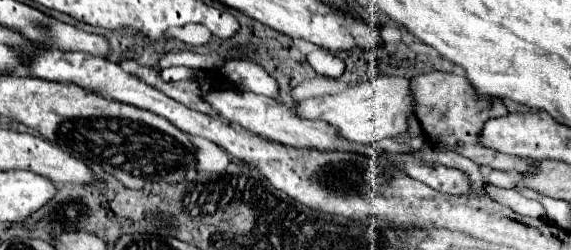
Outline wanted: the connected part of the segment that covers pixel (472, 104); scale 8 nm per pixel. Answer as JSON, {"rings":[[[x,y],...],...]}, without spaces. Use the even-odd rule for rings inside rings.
{"rings":[[[431,71],[431,73],[413,77],[411,91],[413,91],[413,99],[415,99],[415,115],[417,115],[423,131],[429,135],[429,141],[447,143],[447,147],[451,147],[453,151],[459,151],[461,155],[475,161],[477,165],[487,165],[487,167],[501,169],[501,171],[509,171],[509,169],[515,169],[519,173],[531,171],[531,159],[503,155],[503,153],[481,147],[477,141],[477,137],[483,129],[483,123],[487,119],[507,115],[507,107],[503,105],[501,99],[495,99],[495,97],[479,99],[473,93],[471,85],[465,77],[459,77],[453,73],[441,73],[441,71]]]}

